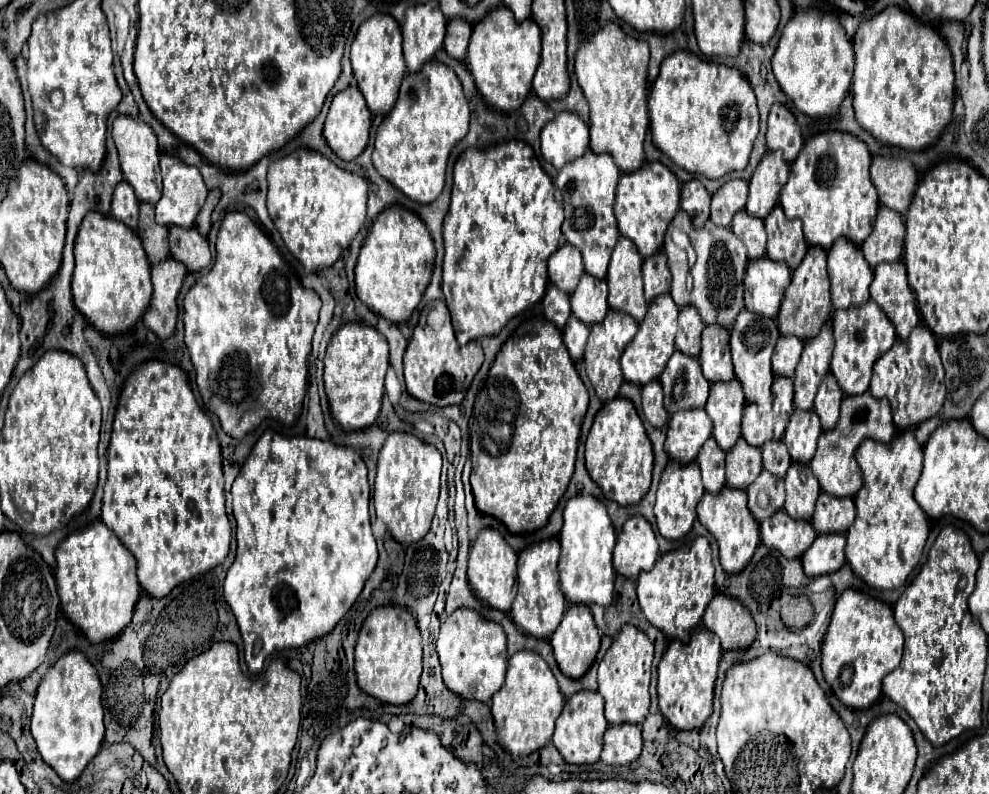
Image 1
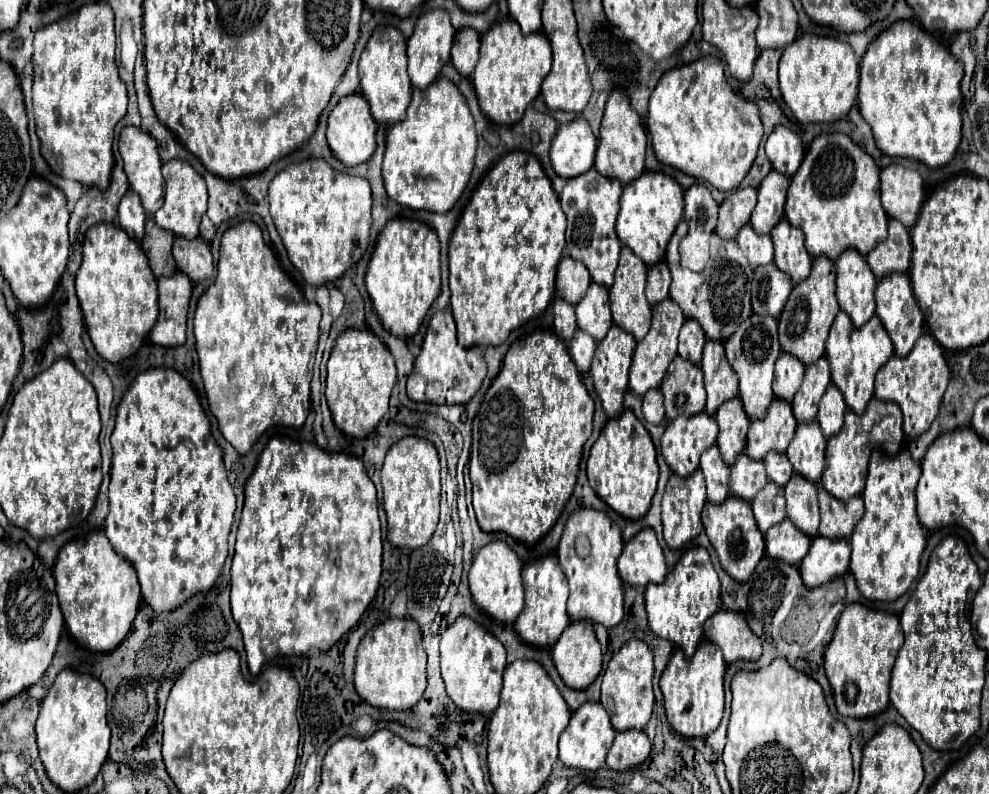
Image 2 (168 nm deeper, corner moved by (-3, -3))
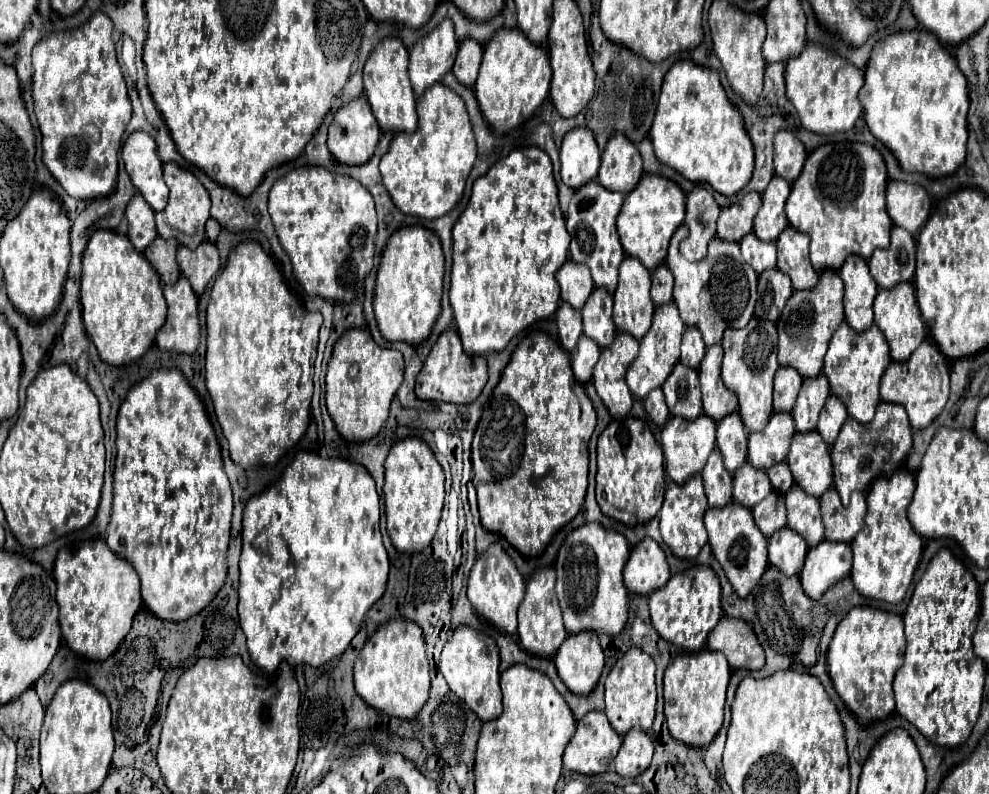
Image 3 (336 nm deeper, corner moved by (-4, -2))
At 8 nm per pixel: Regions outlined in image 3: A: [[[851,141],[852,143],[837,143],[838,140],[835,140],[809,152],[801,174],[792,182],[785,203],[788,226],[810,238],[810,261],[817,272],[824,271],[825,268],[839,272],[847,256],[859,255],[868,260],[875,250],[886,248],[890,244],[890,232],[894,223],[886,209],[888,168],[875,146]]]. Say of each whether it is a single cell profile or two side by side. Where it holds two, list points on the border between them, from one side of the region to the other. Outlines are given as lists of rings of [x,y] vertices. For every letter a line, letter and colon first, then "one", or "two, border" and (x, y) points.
A: one

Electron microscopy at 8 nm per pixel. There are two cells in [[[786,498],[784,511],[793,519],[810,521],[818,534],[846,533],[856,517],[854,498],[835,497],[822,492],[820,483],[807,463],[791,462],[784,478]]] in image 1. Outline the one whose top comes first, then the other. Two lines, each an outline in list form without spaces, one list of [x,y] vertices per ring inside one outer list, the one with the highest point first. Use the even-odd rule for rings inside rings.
[[[792,461],[784,478],[784,486],[784,511],[793,519],[810,521],[822,490],[809,465]]]
[[[821,492],[810,522],[818,534],[846,533],[855,517],[854,498],[835,497]]]

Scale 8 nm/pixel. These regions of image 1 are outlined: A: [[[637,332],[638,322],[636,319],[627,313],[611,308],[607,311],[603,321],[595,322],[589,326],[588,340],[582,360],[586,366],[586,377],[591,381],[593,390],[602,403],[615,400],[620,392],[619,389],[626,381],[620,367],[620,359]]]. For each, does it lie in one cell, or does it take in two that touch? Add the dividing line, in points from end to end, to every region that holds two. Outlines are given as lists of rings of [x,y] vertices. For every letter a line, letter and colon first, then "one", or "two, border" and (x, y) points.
A: one

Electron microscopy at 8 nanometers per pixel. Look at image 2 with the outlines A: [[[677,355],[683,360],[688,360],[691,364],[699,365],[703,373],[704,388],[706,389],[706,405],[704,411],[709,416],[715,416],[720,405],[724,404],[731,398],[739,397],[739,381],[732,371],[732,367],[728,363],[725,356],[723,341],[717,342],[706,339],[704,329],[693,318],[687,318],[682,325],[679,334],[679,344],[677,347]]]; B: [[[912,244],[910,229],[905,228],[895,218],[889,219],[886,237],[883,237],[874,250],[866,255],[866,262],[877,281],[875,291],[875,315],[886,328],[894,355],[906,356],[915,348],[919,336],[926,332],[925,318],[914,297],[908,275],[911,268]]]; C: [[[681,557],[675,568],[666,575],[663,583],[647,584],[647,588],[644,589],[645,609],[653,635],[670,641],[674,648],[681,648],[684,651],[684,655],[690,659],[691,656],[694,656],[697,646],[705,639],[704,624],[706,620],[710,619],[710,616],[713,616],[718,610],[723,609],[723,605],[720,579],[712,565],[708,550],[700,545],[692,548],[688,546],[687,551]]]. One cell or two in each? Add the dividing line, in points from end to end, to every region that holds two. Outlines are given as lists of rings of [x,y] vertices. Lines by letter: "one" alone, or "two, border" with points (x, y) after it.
A: two, border (706, 339), (703, 343), (702, 357), (699, 365)
B: two, border (907, 274), (894, 271), (877, 281)
C: one

